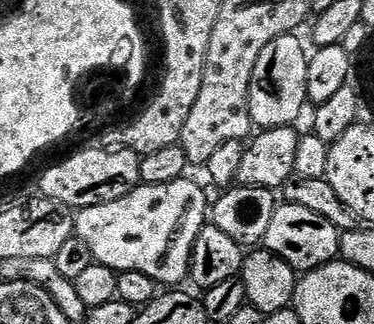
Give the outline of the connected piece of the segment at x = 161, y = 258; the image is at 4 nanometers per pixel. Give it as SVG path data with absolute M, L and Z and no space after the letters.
M192 178L172 180L172 184L143 184L120 200L79 210L74 220L75 235L92 248L97 265L119 272L144 272L155 284L177 287L187 281L196 236L208 222L205 192Z

